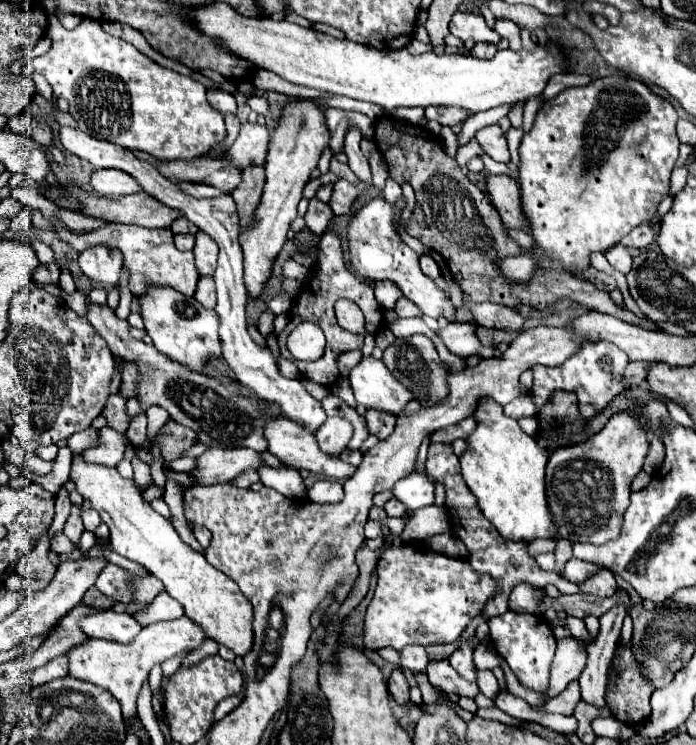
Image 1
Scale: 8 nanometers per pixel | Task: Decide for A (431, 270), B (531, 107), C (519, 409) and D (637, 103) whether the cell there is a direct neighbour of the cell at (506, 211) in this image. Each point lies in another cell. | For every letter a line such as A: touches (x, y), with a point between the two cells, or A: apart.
A: apart
B: apart
C: apart
D: touches (521, 204)

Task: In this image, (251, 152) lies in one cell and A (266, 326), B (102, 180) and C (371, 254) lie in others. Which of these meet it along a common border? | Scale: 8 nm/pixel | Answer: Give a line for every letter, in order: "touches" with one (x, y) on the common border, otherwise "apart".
A: apart
B: apart
C: apart

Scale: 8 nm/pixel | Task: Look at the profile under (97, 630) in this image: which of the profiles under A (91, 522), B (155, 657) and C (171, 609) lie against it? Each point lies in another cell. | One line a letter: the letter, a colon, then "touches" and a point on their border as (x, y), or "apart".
A: apart
B: touches (116, 640)
C: touches (137, 621)

